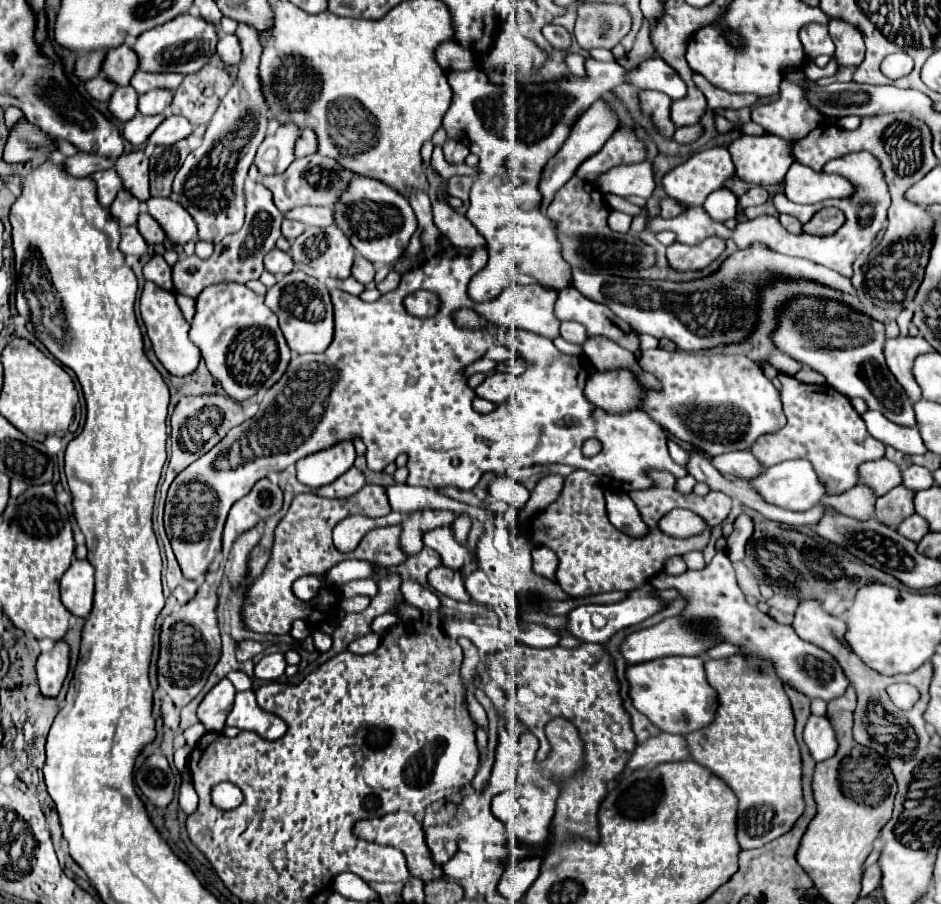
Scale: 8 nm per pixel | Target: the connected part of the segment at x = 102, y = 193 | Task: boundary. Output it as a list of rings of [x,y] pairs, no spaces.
[[[106,169],[106,171],[98,171],[92,175],[92,179],[98,185],[98,201],[102,207],[110,207],[116,193],[122,189],[122,179],[118,177],[116,169]]]

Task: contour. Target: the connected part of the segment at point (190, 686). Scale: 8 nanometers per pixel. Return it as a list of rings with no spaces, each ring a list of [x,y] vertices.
[[[206,577],[204,585],[198,589],[196,597],[186,603],[180,611],[172,613],[162,623],[160,633],[160,659],[158,659],[158,683],[166,691],[178,709],[186,707],[206,685],[208,675],[222,655],[220,627],[218,627],[218,585],[222,577]]]

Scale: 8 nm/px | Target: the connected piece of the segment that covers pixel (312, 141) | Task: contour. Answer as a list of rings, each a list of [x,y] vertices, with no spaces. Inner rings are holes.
[[[304,129],[302,137],[296,143],[296,157],[304,157],[318,151],[318,137],[312,129]]]

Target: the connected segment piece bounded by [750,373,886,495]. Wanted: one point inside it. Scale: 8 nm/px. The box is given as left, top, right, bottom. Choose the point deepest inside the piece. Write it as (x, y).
(823, 427)

